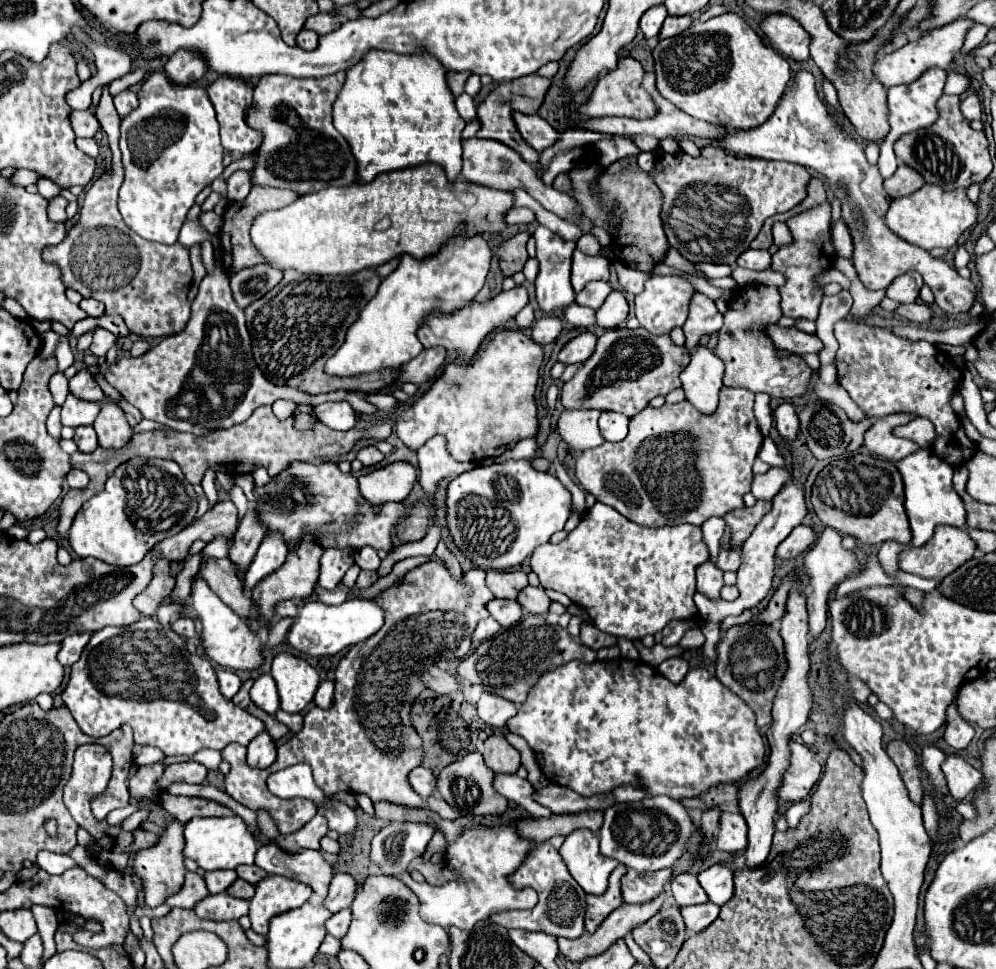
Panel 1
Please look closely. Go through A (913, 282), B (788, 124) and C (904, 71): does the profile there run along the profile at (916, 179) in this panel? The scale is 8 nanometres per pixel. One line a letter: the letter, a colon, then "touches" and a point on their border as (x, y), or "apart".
A: apart
B: touches (885, 189)
C: apart

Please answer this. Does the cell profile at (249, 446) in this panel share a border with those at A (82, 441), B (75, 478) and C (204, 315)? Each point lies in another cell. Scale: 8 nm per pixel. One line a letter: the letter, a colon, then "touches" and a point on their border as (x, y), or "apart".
A: touches (88, 453)
B: touches (87, 476)
C: touches (222, 428)

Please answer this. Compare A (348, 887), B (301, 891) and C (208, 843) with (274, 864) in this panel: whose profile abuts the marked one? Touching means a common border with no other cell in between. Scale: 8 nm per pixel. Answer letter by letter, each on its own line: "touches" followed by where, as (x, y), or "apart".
A: touches (328, 888)
B: touches (294, 879)
C: touches (256, 853)

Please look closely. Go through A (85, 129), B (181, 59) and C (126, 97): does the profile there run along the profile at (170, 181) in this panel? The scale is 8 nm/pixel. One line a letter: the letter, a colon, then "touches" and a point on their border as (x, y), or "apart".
A: apart
B: touches (173, 82)
C: touches (134, 108)

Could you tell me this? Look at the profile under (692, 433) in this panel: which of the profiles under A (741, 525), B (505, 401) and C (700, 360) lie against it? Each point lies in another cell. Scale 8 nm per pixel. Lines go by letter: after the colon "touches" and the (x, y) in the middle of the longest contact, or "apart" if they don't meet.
A: touches (732, 510)
B: apart
C: touches (700, 410)

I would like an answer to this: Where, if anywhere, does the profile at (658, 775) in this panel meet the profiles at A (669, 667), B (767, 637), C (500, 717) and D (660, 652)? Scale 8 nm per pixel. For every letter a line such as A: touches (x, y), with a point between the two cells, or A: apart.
A: touches (669, 679)
B: touches (739, 698)
C: touches (513, 715)
D: touches (648, 663)

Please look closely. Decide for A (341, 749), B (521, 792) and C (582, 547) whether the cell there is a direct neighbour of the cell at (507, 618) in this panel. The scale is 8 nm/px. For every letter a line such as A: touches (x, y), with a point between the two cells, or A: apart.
A: touches (497, 597)
B: apart
C: apart

